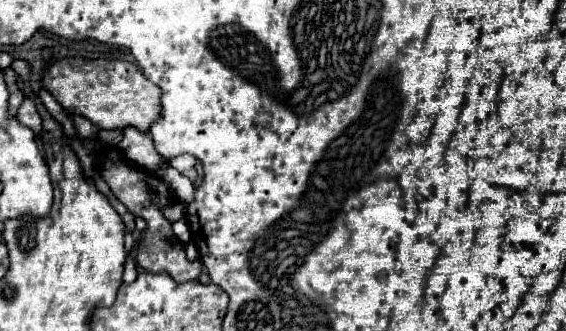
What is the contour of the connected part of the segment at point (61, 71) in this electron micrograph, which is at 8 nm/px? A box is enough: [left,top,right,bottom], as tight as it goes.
[42,60,162,132]

